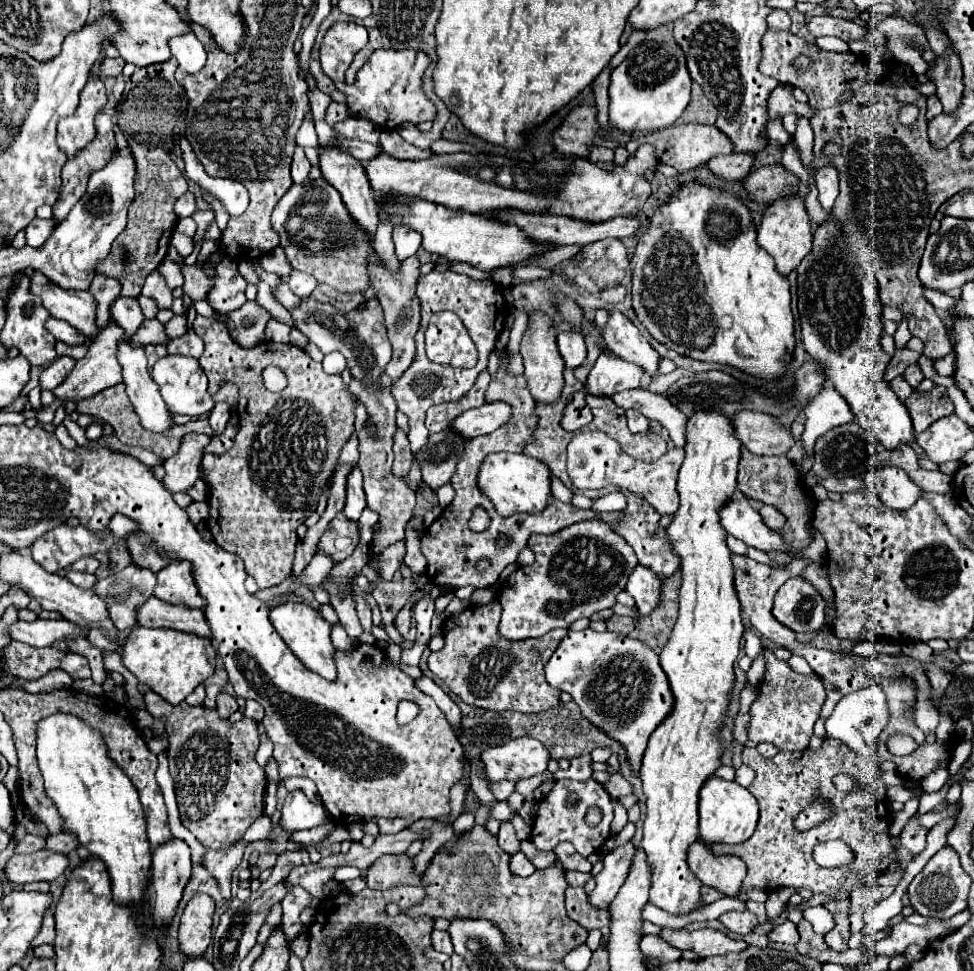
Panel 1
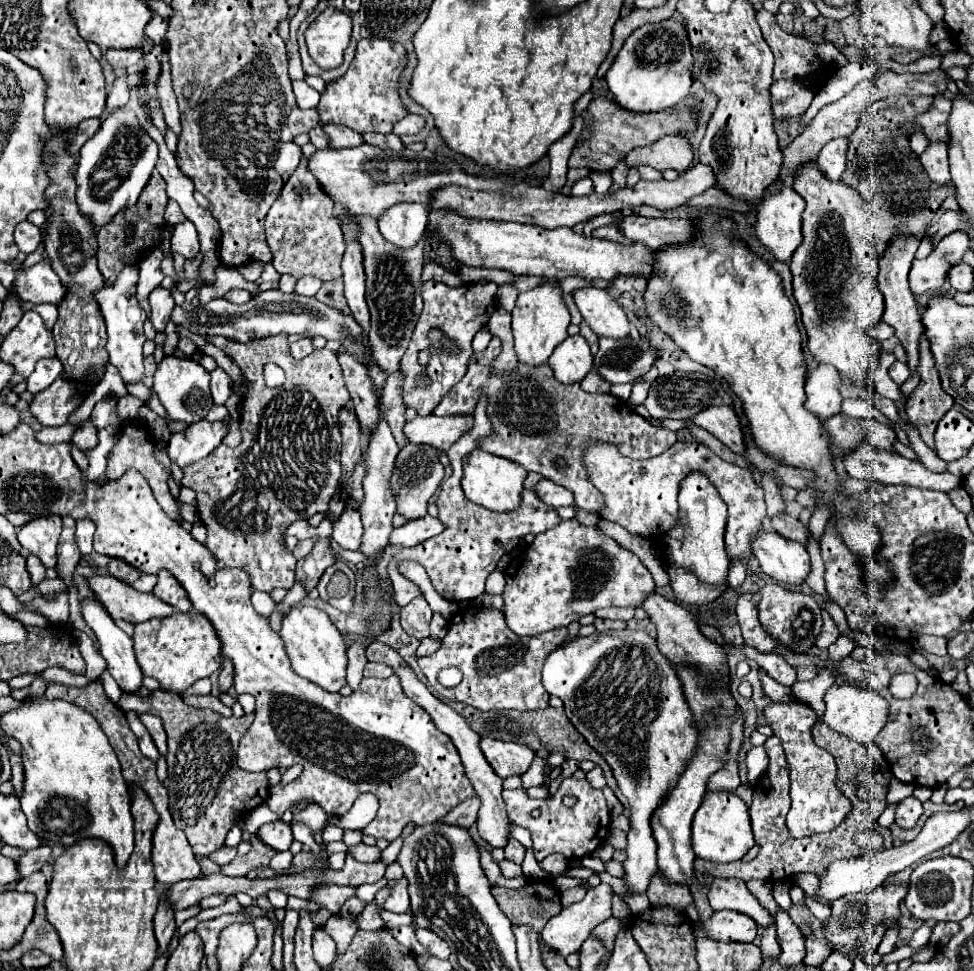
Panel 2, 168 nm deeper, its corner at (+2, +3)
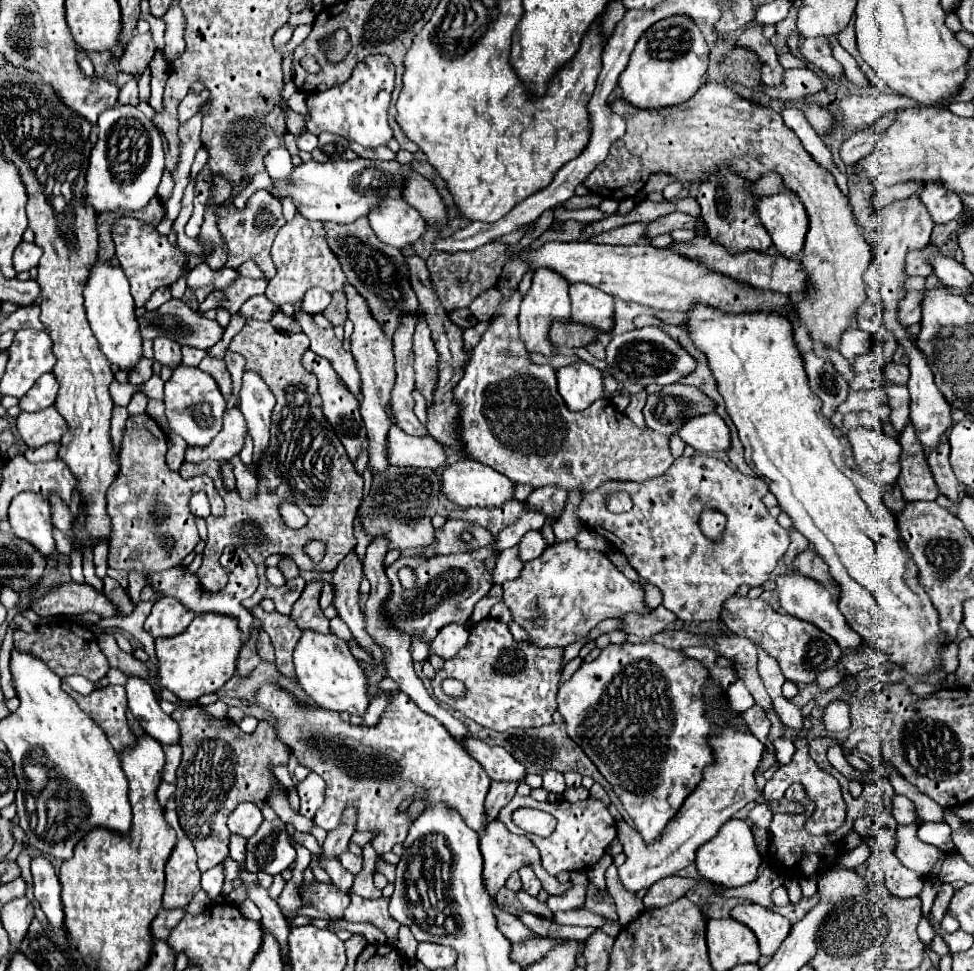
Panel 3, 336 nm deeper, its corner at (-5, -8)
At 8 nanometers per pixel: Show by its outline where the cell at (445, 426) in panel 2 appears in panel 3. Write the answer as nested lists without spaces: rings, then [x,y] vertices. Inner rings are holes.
[[[392,425],[388,431],[388,463],[396,467],[430,467],[444,465],[444,447],[432,437],[412,437]]]

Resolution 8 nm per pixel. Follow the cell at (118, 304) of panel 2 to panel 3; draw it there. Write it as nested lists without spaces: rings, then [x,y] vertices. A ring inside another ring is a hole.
[[[100,261],[90,269],[86,287],[84,287],[84,307],[90,321],[90,327],[100,343],[100,351],[108,357],[112,365],[122,371],[132,369],[142,359],[142,339],[138,335],[138,321],[134,315],[134,299],[130,295],[130,283],[124,271],[110,261]]]

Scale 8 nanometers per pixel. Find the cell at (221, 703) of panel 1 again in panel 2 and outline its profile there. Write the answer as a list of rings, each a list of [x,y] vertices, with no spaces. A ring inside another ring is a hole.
[[[229,660],[223,662],[221,666],[221,674],[219,674],[219,688],[221,688],[221,694],[227,694],[227,690],[233,686],[233,666]]]

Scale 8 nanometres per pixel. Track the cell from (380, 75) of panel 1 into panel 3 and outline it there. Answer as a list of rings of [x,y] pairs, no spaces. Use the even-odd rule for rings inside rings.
[[[370,55],[354,69],[354,75],[344,85],[306,97],[306,107],[310,115],[306,121],[306,129],[314,135],[328,131],[348,141],[356,141],[364,147],[386,145],[392,139],[392,129],[388,127],[388,105],[392,89],[394,65],[384,55]]]

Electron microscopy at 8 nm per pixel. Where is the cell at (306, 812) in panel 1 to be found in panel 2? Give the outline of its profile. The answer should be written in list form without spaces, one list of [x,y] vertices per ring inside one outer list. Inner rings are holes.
[[[275,820],[275,822],[269,822],[269,824],[263,824],[259,830],[257,830],[259,838],[269,844],[273,850],[277,852],[283,852],[283,850],[289,850],[289,844],[293,842],[293,834],[291,834],[291,824],[283,822],[283,820]]]

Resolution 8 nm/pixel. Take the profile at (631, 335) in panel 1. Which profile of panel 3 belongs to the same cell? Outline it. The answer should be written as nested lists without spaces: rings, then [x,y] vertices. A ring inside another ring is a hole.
[[[572,283],[570,295],[570,317],[576,323],[600,327],[602,331],[614,325],[614,299],[588,283]]]

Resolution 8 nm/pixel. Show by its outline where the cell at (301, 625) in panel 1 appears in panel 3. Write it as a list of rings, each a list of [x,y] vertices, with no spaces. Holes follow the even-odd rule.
[[[304,631],[294,651],[294,667],[300,687],[314,699],[314,703],[326,711],[350,713],[364,717],[370,703],[370,687],[364,671],[352,657],[344,639],[336,635],[322,635],[316,631]]]

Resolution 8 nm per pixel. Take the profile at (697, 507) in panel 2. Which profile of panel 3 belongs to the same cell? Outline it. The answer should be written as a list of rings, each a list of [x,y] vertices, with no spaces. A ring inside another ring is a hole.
[[[708,509],[708,511],[702,511],[702,515],[700,515],[700,527],[710,539],[718,539],[722,535],[724,523],[726,523],[726,517],[718,511]]]

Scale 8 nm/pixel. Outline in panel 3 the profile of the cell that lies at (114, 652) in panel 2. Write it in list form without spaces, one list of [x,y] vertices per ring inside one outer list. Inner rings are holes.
[[[128,677],[126,683],[126,693],[128,693],[128,707],[140,721],[142,729],[158,739],[164,745],[178,745],[180,743],[180,729],[178,723],[166,715],[158,701],[154,699],[152,687],[140,679],[140,677]]]

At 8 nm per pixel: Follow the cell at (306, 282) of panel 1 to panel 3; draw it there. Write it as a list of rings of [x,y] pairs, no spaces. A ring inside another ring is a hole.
[[[312,287],[312,289],[308,289],[308,291],[304,293],[304,303],[302,303],[302,307],[304,307],[306,313],[310,313],[310,315],[322,313],[328,305],[330,305],[330,293],[328,293],[328,291],[324,291],[324,289],[320,289],[320,287]]]

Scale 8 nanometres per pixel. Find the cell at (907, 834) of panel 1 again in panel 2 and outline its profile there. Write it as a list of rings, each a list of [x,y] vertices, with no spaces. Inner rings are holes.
[[[909,796],[905,798],[899,806],[897,806],[897,812],[895,812],[895,824],[903,830],[913,830],[917,826],[917,820],[919,816],[923,814],[923,806],[921,802],[915,798],[915,796]]]

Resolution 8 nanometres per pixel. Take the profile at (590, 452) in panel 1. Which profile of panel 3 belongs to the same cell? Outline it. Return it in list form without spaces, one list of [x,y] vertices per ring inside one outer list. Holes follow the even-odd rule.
[[[692,455],[692,457],[678,457],[672,467],[654,479],[648,481],[606,481],[598,489],[586,493],[576,509],[576,517],[586,523],[588,529],[602,535],[608,543],[612,543],[620,553],[626,555],[632,569],[648,583],[660,589],[662,605],[672,611],[682,621],[716,621],[722,603],[738,591],[742,583],[750,587],[762,585],[772,569],[776,567],[778,559],[786,553],[790,545],[790,535],[786,529],[778,525],[774,517],[770,517],[768,509],[762,503],[762,497],[768,493],[766,483],[758,477],[742,475],[740,471],[732,471],[724,461],[708,457],[708,455]],[[608,491],[628,491],[632,495],[634,507],[630,513],[614,515],[604,505],[604,495]],[[704,509],[720,511],[726,515],[726,527],[722,539],[712,541],[708,539],[698,525],[700,513]]]

